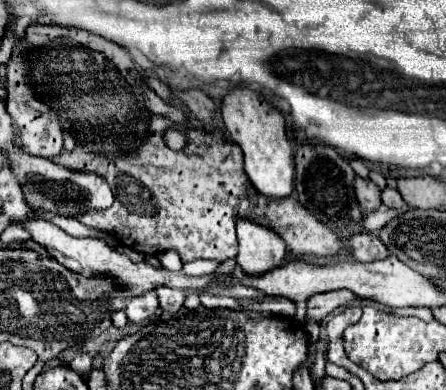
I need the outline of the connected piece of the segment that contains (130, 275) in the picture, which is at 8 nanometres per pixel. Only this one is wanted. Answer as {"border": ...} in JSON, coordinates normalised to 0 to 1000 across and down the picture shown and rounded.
{"border":[[[78,551],[74,562],[56,562],[56,572],[38,572],[43,582],[52,582],[56,592],[70,597],[74,618],[87,623],[96,638],[105,638],[105,649],[114,659],[123,659],[137,679],[146,679],[150,690],[168,695],[168,700],[182,700],[182,705],[222,705],[222,700],[235,700],[235,705],[249,705],[262,715],[262,726],[271,736],[285,736],[298,746],[298,756],[321,756],[325,746],[339,746],[357,731],[374,731],[374,736],[392,736],[392,741],[455,741],[464,736],[473,721],[478,721],[478,700],[473,705],[460,705],[460,710],[446,710],[446,715],[428,715],[410,700],[388,700],[388,695],[370,695],[370,690],[348,690],[339,685],[334,674],[298,674],[294,664],[285,664],[280,654],[267,654],[258,638],[244,638],[231,618],[222,613],[173,613],[173,608],[159,608],[150,603],[141,587],[132,587],[123,572]]]}

